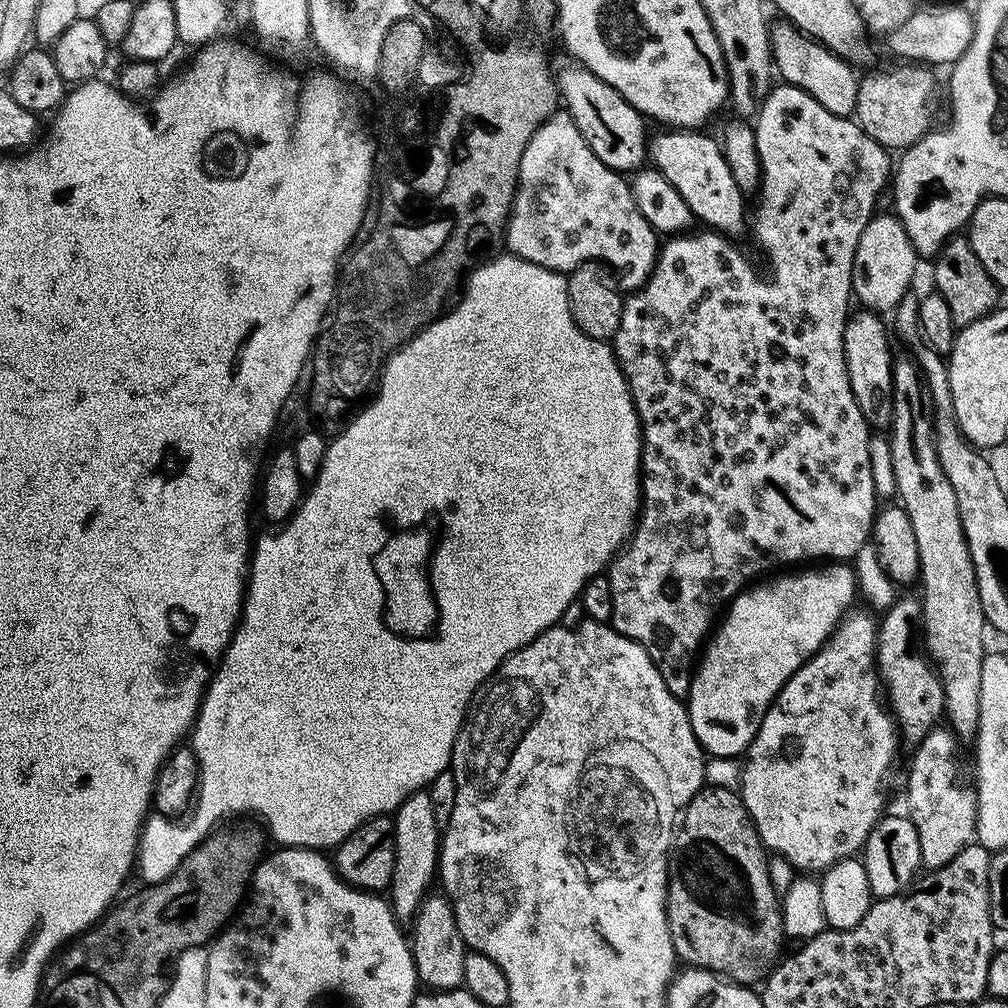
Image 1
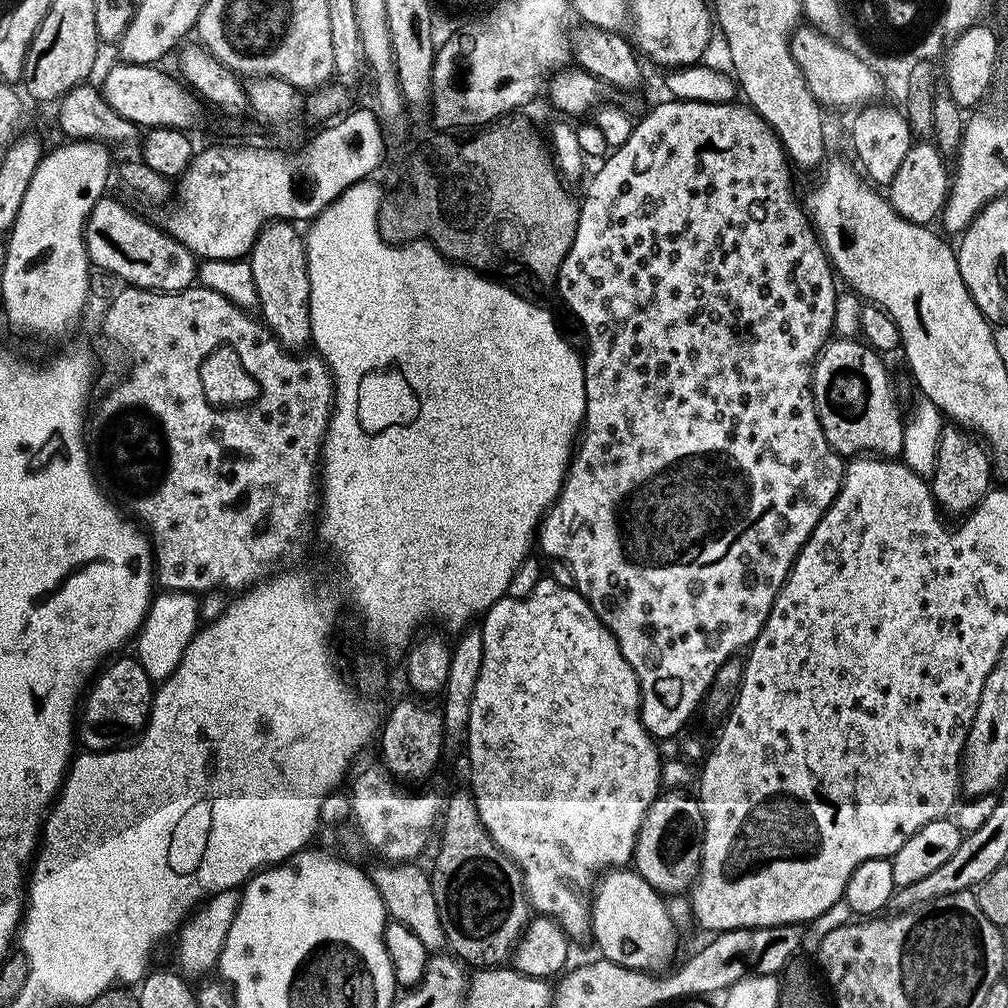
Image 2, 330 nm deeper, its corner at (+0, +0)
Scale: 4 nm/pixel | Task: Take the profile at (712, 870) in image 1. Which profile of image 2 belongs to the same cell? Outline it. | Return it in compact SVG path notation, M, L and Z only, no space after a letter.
M664 790L654 798L650 810L642 818L642 826L638 830L638 838L634 846L634 854L631 863L634 871L650 886L655 892L665 897L676 893L687 893L691 889L696 875L700 873L700 843L704 841L704 819L700 809L700 801L695 795L687 796L684 790Z

